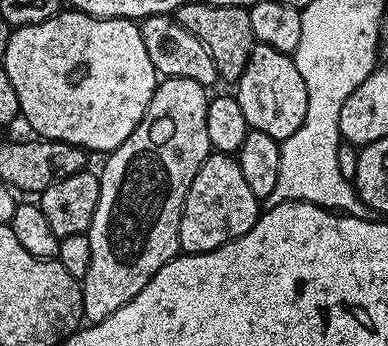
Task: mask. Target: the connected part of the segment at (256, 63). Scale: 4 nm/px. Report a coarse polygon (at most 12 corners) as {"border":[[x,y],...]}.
{"border":[[253,46],[235,83],[248,127],[282,143],[306,120],[295,57]]}

